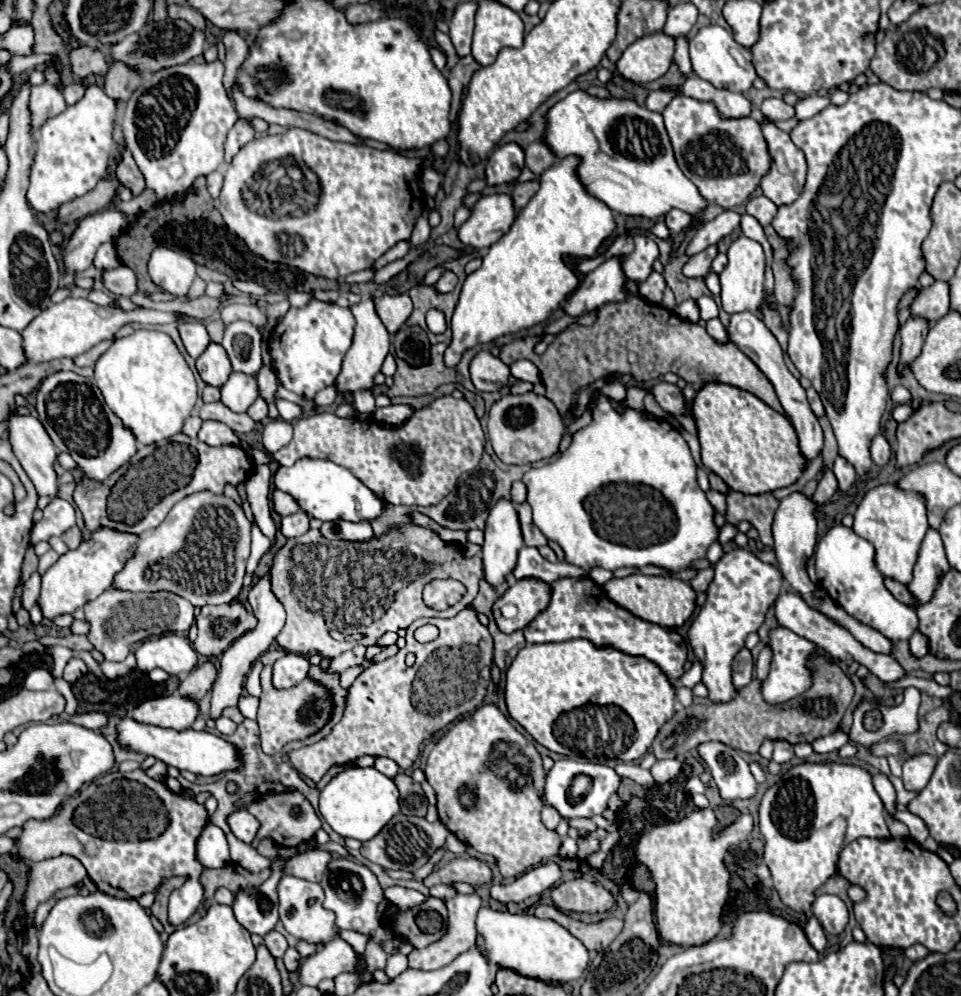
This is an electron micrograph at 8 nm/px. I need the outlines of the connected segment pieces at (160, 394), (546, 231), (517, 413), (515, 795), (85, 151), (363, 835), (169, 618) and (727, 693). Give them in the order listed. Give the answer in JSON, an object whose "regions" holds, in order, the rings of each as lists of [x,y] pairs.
{"regions":[[[[138,329],[128,337],[116,339],[94,367],[98,389],[106,405],[144,445],[168,439],[182,431],[184,421],[196,405],[196,381],[174,341],[160,331]]],[[[566,157],[564,161],[556,161],[550,169],[546,169],[540,179],[540,189],[532,197],[532,201],[520,209],[512,229],[490,245],[488,253],[482,259],[482,267],[470,273],[462,285],[454,315],[450,319],[452,341],[444,353],[446,367],[458,367],[462,355],[480,343],[492,343],[494,339],[510,333],[518,333],[522,329],[544,323],[560,303],[578,287],[578,275],[572,265],[576,259],[588,259],[596,255],[600,243],[614,231],[612,211],[584,189],[580,179],[576,177],[574,167],[578,165],[578,157]]],[[[532,391],[524,395],[502,395],[488,413],[488,437],[492,449],[506,465],[528,465],[552,457],[560,447],[564,431],[566,427],[556,405]]],[[[482,705],[468,717],[460,719],[454,727],[450,727],[448,733],[434,745],[424,773],[438,795],[440,821],[462,843],[474,847],[484,855],[496,857],[498,869],[504,879],[518,877],[538,863],[558,855],[562,837],[556,831],[546,829],[540,819],[546,781],[540,753],[532,743],[528,749],[528,739],[516,731],[516,727],[498,711],[496,705]]],[[[88,85],[84,97],[70,105],[64,113],[48,119],[36,135],[36,153],[30,167],[30,185],[26,199],[34,211],[46,213],[58,209],[76,197],[86,195],[96,187],[96,183],[106,175],[110,151],[112,151],[112,131],[116,125],[118,101],[108,97],[100,85]]],[[[350,767],[332,777],[330,783],[320,791],[320,813],[338,835],[368,841],[400,811],[398,799],[400,795],[392,779],[374,767]]],[[[108,589],[98,599],[84,605],[84,619],[90,625],[86,637],[94,645],[94,649],[100,651],[108,661],[124,661],[132,645],[138,645],[148,637],[168,631],[188,631],[188,627],[194,623],[194,605],[170,591],[132,593]]],[[[734,549],[716,563],[714,579],[706,589],[706,603],[688,629],[688,639],[694,639],[694,657],[702,663],[702,683],[708,687],[708,699],[712,703],[728,703],[736,697],[732,659],[744,647],[748,633],[758,631],[764,623],[770,605],[780,595],[780,583],[778,569],[762,563],[748,549]]]]}

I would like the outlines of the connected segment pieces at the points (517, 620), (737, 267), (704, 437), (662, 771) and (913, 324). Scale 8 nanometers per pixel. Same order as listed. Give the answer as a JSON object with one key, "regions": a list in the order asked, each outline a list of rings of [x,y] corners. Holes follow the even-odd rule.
{"regions":[[[[518,579],[496,603],[494,603],[494,619],[504,633],[512,633],[516,629],[524,629],[538,613],[542,613],[550,603],[550,585],[540,579]],[[512,605],[516,611],[512,617],[504,615],[504,607]]],[[[740,235],[728,249],[728,265],[720,273],[720,301],[726,313],[738,311],[756,311],[764,297],[764,271],[766,271],[766,257],[760,243]]],[[[706,383],[692,401],[692,417],[702,445],[702,465],[720,475],[734,491],[758,495],[782,489],[792,485],[806,467],[790,421],[744,389]]],[[[662,759],[656,761],[652,767],[652,777],[656,783],[666,783],[670,779],[674,779],[680,773],[680,761],[678,759]]],[[[910,317],[910,319],[906,321],[906,325],[900,329],[900,337],[902,337],[900,365],[898,365],[898,371],[900,371],[900,373],[902,373],[906,367],[910,367],[912,361],[920,355],[926,333],[928,333],[928,321],[924,321],[924,319],[920,319],[920,317]]]]}

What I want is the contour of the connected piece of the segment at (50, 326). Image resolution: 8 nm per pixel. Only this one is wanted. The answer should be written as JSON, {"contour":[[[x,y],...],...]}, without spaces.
{"contour":[[[66,297],[62,303],[54,303],[48,309],[44,309],[24,331],[24,353],[28,361],[42,363],[52,361],[58,357],[70,357],[74,359],[80,353],[86,353],[94,345],[98,345],[104,339],[112,339],[114,333],[124,323],[174,323],[182,319],[182,315],[176,313],[162,313],[154,309],[138,309],[138,311],[122,311],[114,307],[102,307],[82,297]]]}

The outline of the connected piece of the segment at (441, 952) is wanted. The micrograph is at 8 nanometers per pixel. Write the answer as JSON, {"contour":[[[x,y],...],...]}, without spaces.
{"contour":[[[456,895],[452,899],[446,901],[446,907],[448,907],[448,929],[444,933],[444,937],[424,949],[412,949],[412,953],[408,955],[408,963],[412,969],[440,969],[444,965],[448,965],[452,959],[456,959],[460,953],[468,951],[475,945],[475,939],[477,936],[476,930],[476,918],[478,909],[482,905],[482,899],[478,895]]]}

